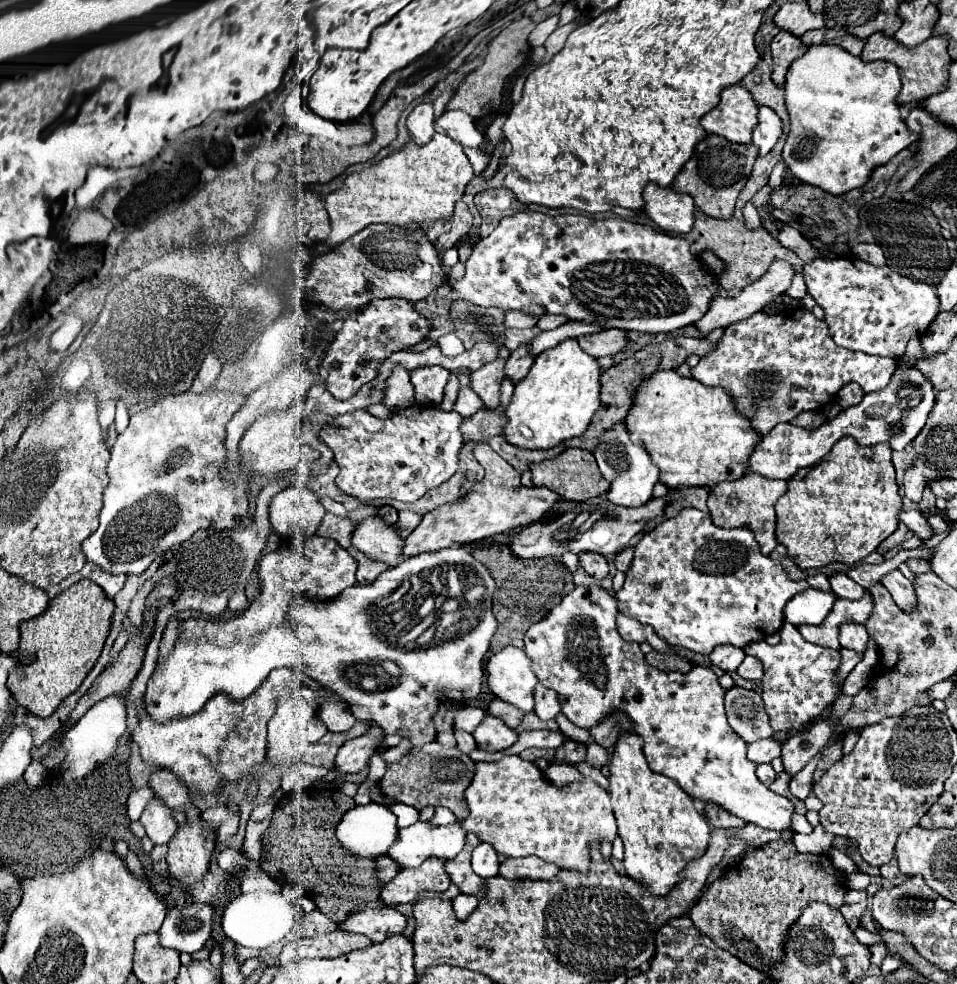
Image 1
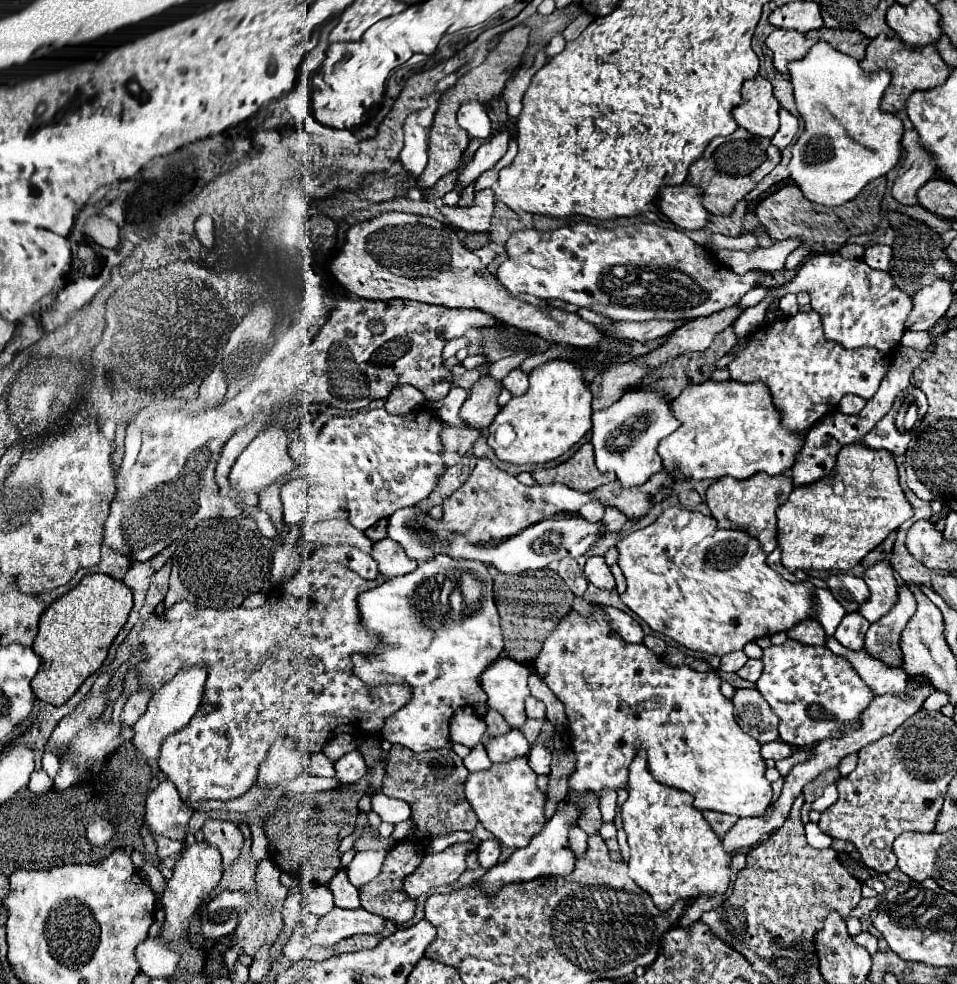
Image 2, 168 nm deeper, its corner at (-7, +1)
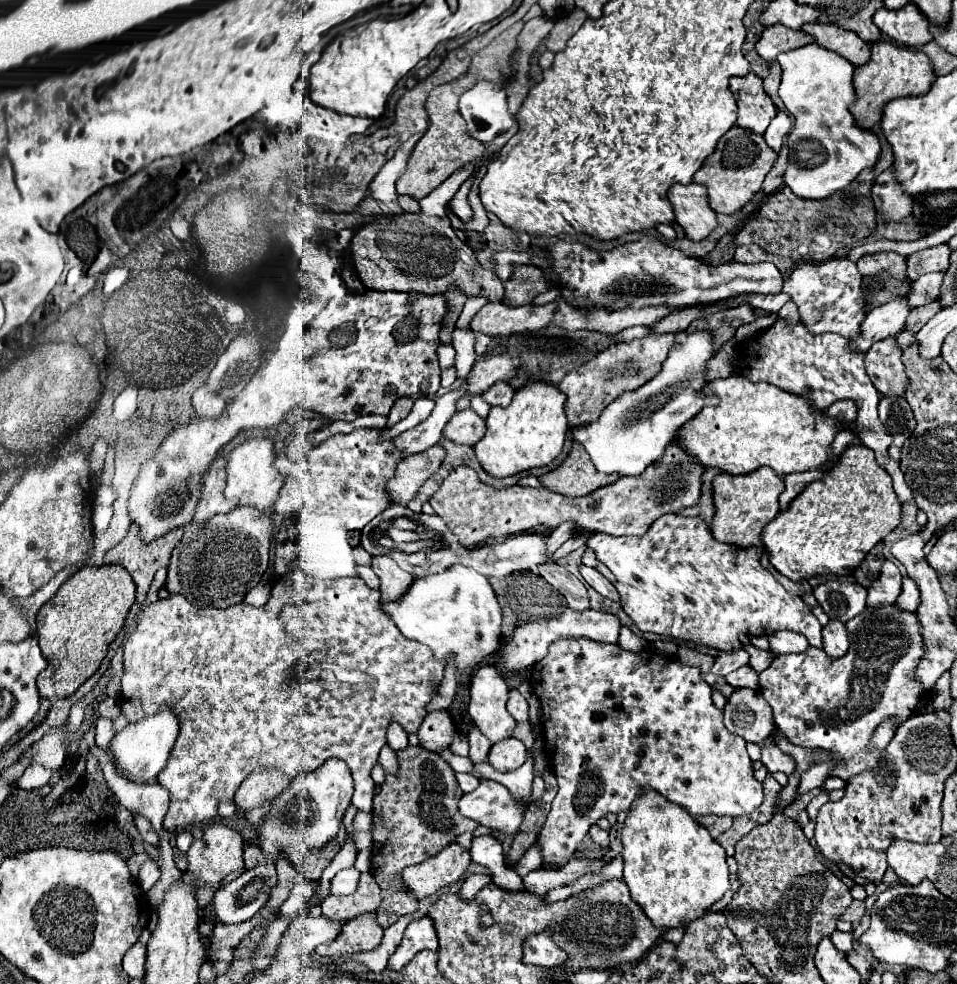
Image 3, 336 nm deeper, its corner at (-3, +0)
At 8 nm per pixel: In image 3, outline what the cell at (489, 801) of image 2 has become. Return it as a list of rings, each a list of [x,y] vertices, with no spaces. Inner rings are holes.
[[[489,779],[481,781],[477,791],[471,795],[461,797],[459,811],[503,837],[515,835],[515,831],[519,831],[525,813],[525,809],[511,799],[509,791],[503,789],[503,785]]]

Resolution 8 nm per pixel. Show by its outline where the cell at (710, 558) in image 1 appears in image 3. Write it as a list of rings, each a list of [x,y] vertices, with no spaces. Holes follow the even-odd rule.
[[[663,515],[641,537],[611,537],[599,533],[587,539],[587,547],[593,549],[597,559],[617,577],[621,607],[641,631],[689,639],[719,651],[737,651],[741,647],[737,639],[739,633],[771,635],[775,631],[789,629],[805,635],[811,647],[821,649],[819,621],[811,615],[811,609],[801,601],[801,597],[787,593],[783,585],[765,567],[761,567],[761,553],[755,547],[739,549],[719,543],[699,517]]]

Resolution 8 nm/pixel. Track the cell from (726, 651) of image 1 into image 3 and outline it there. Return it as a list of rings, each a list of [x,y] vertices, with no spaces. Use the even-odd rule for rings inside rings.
[[[739,649],[739,651],[719,651],[717,659],[715,659],[715,665],[711,667],[711,673],[715,675],[729,675],[731,671],[743,667],[749,663],[749,653],[745,649]]]

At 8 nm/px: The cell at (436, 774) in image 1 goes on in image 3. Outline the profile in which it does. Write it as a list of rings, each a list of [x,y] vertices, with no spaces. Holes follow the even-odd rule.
[[[407,747],[397,757],[399,773],[387,775],[385,785],[373,799],[373,857],[369,871],[381,887],[383,901],[377,909],[377,919],[383,929],[419,907],[415,899],[407,897],[407,887],[401,879],[403,869],[435,857],[457,835],[477,829],[477,823],[463,817],[457,809],[463,791],[459,791],[455,771],[441,755],[427,753],[421,747]]]

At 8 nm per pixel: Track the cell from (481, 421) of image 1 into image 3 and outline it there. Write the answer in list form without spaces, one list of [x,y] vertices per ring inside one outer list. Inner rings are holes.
[[[437,445],[429,447],[423,453],[411,455],[397,463],[395,475],[387,481],[387,497],[393,505],[407,505],[411,497],[419,491],[427,477],[431,477],[443,463],[445,451]]]

